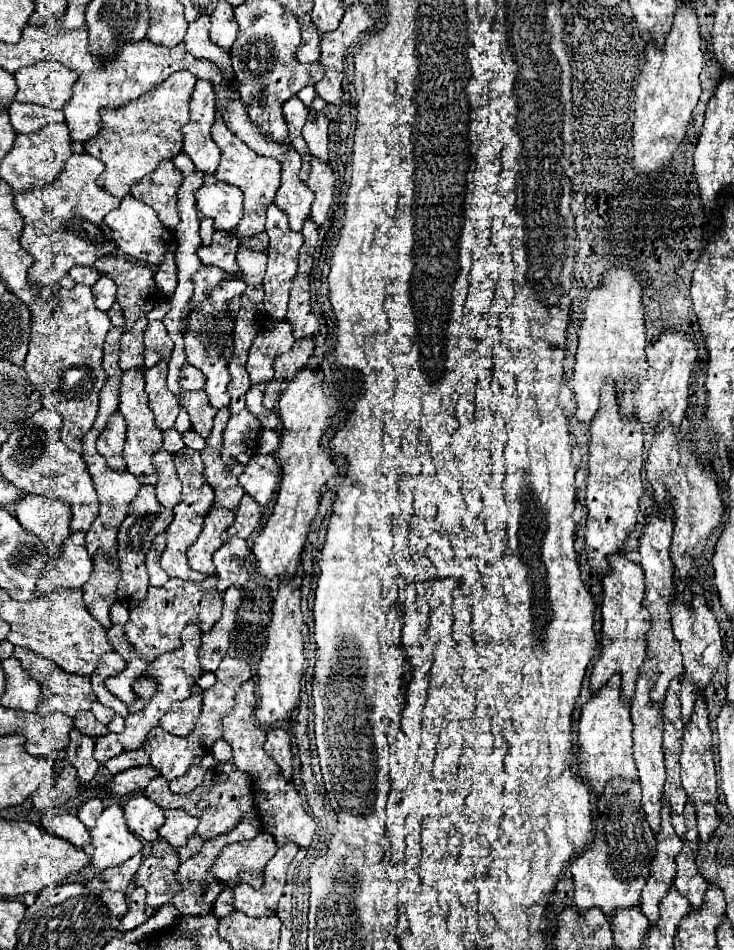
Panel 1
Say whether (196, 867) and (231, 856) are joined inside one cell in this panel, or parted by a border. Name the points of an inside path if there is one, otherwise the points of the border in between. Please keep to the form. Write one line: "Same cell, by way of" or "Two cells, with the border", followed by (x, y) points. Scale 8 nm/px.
Two cells, with the border (224, 884), (208, 873), (211, 864), (214, 864), (215, 856), (218, 856), (218, 853), (226, 845), (253, 839), (255, 836), (258, 836), (261, 830)

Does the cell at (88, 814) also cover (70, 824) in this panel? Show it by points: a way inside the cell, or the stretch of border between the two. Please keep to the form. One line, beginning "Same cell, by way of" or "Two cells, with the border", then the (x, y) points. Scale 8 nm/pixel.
Two cells, with the border (76, 813), (78, 819), (82, 821), (83, 826), (86, 826), (86, 829), (88, 829), (88, 831), (90, 832)

